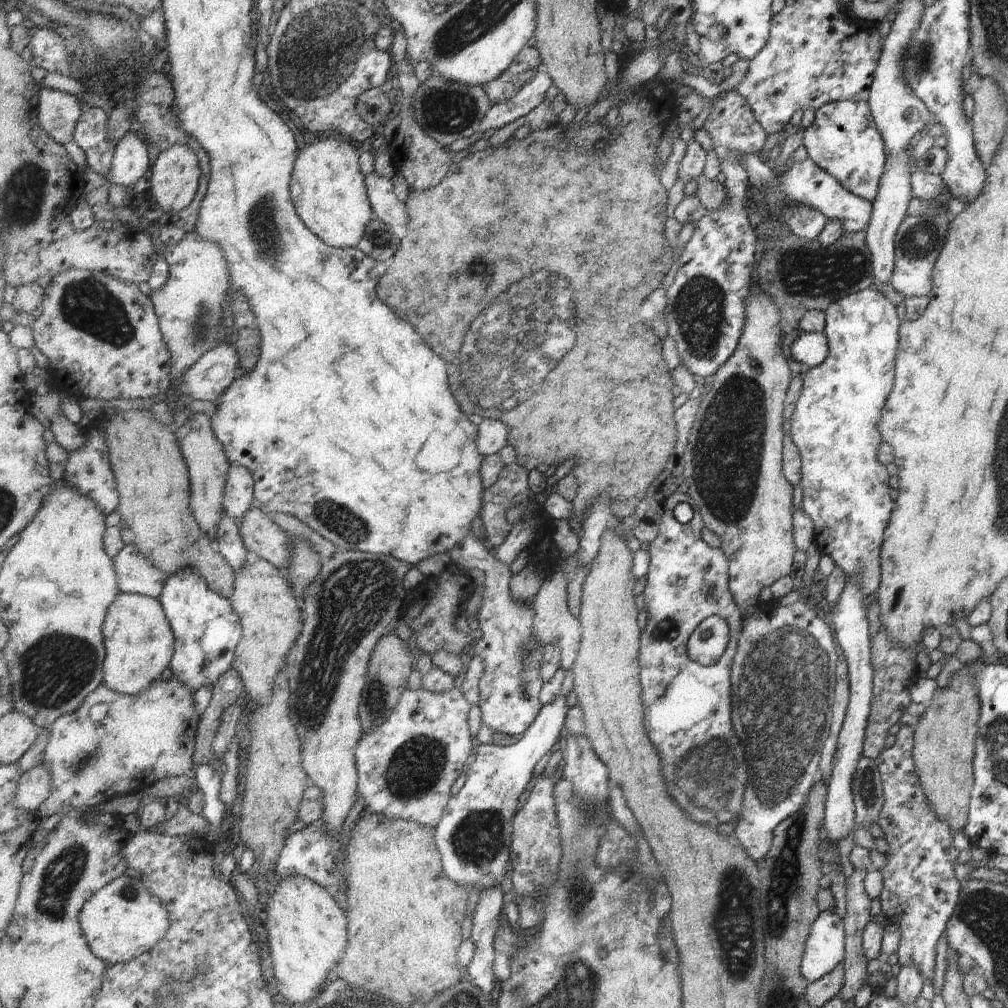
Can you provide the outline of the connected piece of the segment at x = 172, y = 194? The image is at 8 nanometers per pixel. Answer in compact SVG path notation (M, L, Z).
M178 145L161 153L158 160L156 160L151 178L152 195L156 198L156 202L160 204L163 213L178 214L191 207L192 202L196 200L200 180L202 180L200 156L190 146Z

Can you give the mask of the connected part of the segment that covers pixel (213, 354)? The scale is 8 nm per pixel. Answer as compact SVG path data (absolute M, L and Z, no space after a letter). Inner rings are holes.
M221 344L204 354L178 382L178 392L196 400L220 402L241 375L240 354L231 344Z

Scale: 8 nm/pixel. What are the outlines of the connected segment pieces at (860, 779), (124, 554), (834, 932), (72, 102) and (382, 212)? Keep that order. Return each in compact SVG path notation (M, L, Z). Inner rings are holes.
M860 756L852 776L852 796L855 804L855 829L868 829L878 823L884 803L880 772L877 762Z
M126 546L115 559L123 593L146 595L161 599L167 588L167 576L156 568L150 558L136 546Z
M834 910L820 912L810 928L801 961L801 974L808 983L820 980L845 959L843 920Z
M44 87L40 94L40 121L43 128L62 145L75 141L76 130L84 118L79 97L62 90Z
M376 170L367 176L367 186L369 190L369 196L375 212L378 214L385 224L389 226L408 226L410 224L410 214L407 206L407 202L402 202L396 194L396 186L390 178L381 176Z

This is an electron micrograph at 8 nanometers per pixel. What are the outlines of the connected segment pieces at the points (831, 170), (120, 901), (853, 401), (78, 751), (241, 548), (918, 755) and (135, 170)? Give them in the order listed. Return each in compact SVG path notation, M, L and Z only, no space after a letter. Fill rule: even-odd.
M833 101L823 105L812 125L805 129L803 145L812 162L828 172L842 188L870 203L876 200L880 178L888 164L888 152L867 101Z
M122 876L103 891L98 892L96 896L92 896L84 906L80 920L92 952L109 965L132 963L132 960L151 952L152 948L160 944L160 940L166 938L171 928L171 914L164 906L164 902L158 896L154 896L152 890L148 890L142 878L136 876Z
M874 288L863 289L855 294L850 294L849 296L842 297L832 302L828 308L826 308L824 314L825 328L823 334L826 336L828 342L828 356L824 358L822 364L816 367L810 367L806 372L801 374L802 388L800 388L800 397L797 399L795 408L793 409L789 434L802 459L802 480L800 480L802 494L804 495L802 496L802 510L810 516L814 524L813 543L823 555L828 555L832 558L835 566L838 566L838 568L844 572L847 579L858 580L858 582L860 582L862 592L864 592L864 598L866 598L866 600L864 600L864 602L866 602L864 606L869 607L872 600L876 598L880 585L881 566L879 564L879 553L883 542L884 530L888 525L888 520L890 520L892 510L895 506L889 496L891 490L889 487L889 474L886 467L876 460L876 452L878 452L878 446L883 442L880 432L878 432L880 414L883 412L884 404L886 404L886 400L894 385L894 360L896 359L896 352L898 351L898 332L901 320L898 319L894 304Z
M176 676L171 680L156 680L142 694L124 695L105 683L92 694L78 712L62 716L50 728L50 742L46 750L46 768L52 770L52 796L36 813L41 820L53 823L73 809L109 802L115 797L140 794L140 786L148 780L148 788L169 777L193 775L194 754L199 739L202 714L196 708L195 693Z
M227 511L224 514L224 520L220 522L220 532L215 537L216 544L224 557L230 562L235 572L244 570L242 566L248 563L248 548L244 544L242 538L241 527L238 522Z
M977 659L962 666L960 672L952 674L946 688L936 688L936 692L930 700L930 705L925 708L924 715L920 718L913 732L913 758L916 766L916 774L920 778L920 784L932 810L940 820L944 820L952 833L960 832L967 826L969 801L974 785L973 759L975 756L975 742L978 736L978 722L980 722L980 700L978 700L978 682L976 672L984 668L984 660Z
M138 127L131 131L117 146L112 174L106 176L109 184L125 186L129 191L150 170L150 148Z

